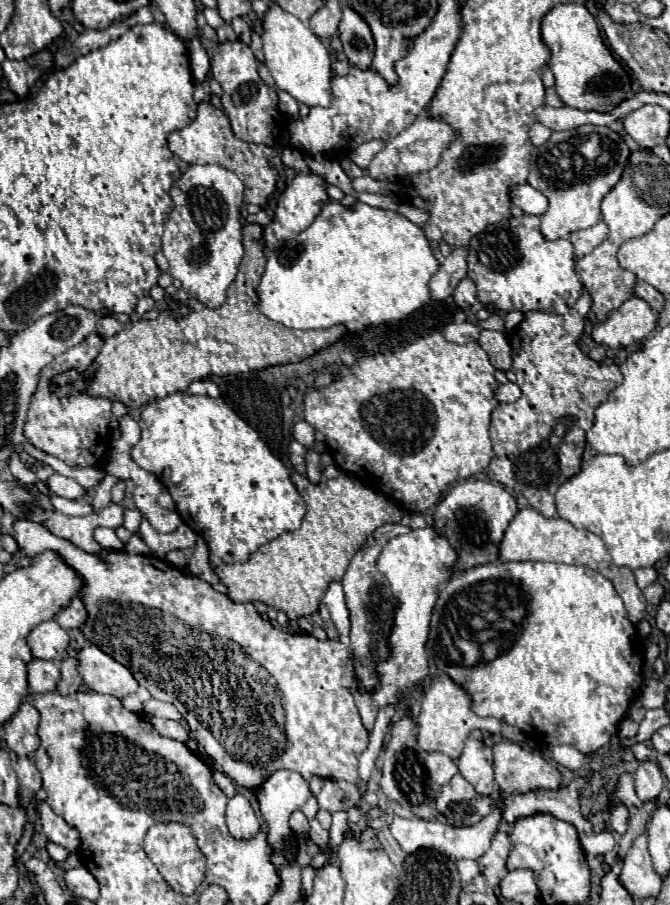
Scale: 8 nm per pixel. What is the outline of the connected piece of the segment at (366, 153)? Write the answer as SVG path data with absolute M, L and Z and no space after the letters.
M380 140L362 142L362 144L360 144L352 154L350 154L350 160L356 162L362 170L366 170L366 168L368 168L368 162L374 158L376 152L382 150L382 146L384 146L384 142L380 142Z

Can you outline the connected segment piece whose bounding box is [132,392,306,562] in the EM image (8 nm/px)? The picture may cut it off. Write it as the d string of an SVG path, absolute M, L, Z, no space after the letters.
M174 392L160 402L158 414L142 420L140 428L142 438L132 448L134 462L164 484L182 522L194 532L200 532L198 536L208 542L210 552L222 558L222 562L244 562L262 544L288 530L300 528L306 504L292 484L288 468L270 454L258 432L250 428L222 398Z

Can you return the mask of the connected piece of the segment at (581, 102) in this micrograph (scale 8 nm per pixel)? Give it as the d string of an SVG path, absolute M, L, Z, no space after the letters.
M582 2L554 6L542 18L542 42L552 52L556 92L566 106L578 110L610 110L632 96L630 74L604 46L597 20Z

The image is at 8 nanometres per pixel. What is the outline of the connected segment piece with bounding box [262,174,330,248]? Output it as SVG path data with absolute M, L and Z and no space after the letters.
M298 174L284 192L280 192L278 202L276 202L276 210L274 210L274 218L268 226L264 226L262 238L266 242L266 248L278 248L282 246L286 240L292 240L294 236L300 234L300 230L308 228L316 214L320 214L322 206L328 202L330 198L324 192L324 180L316 174Z

